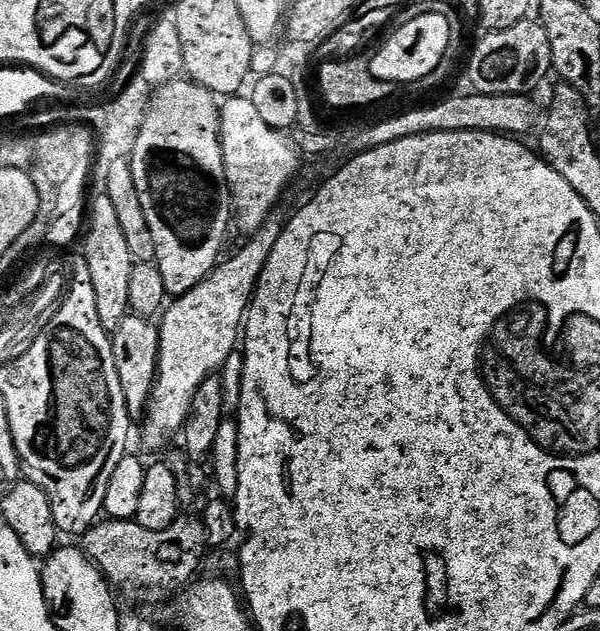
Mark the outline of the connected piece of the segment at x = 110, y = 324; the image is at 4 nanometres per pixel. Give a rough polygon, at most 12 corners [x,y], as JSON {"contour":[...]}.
{"contour":[[104,194],[91,204],[83,255],[99,322],[130,315],[135,261]]}

